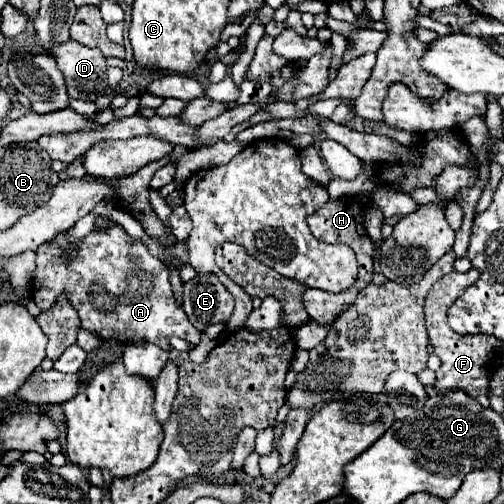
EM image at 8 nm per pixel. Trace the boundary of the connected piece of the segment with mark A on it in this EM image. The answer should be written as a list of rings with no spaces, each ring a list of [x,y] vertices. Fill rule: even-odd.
[[[108,222],[106,228],[94,228],[86,238],[76,238],[70,234],[58,234],[52,242],[38,246],[36,250],[36,276],[32,282],[34,302],[40,310],[50,310],[52,304],[58,302],[62,294],[70,300],[70,304],[78,310],[80,328],[98,334],[100,338],[114,338],[120,342],[152,342],[164,350],[168,350],[168,336],[184,338],[188,344],[200,342],[200,332],[188,322],[182,308],[176,306],[172,298],[172,286],[168,280],[168,268],[148,252],[148,246],[142,240],[134,240],[126,234],[122,226],[116,222]]]

